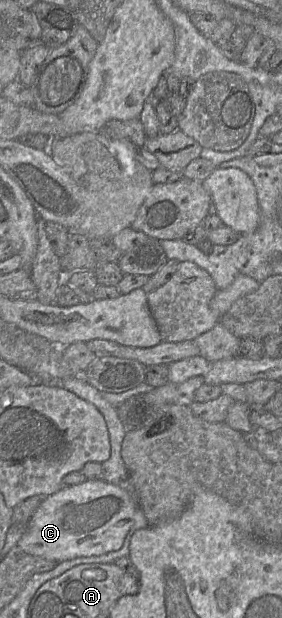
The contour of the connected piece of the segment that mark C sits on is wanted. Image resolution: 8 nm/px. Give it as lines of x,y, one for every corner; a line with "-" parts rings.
86,480
47,496
17,543
24,552
63,562
119,550
133,525
137,500
126,490
103,480

